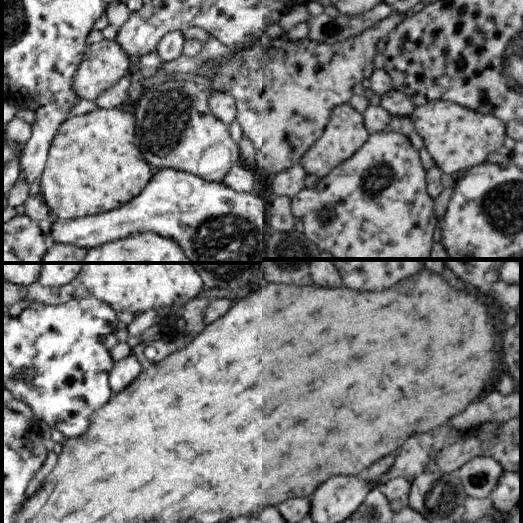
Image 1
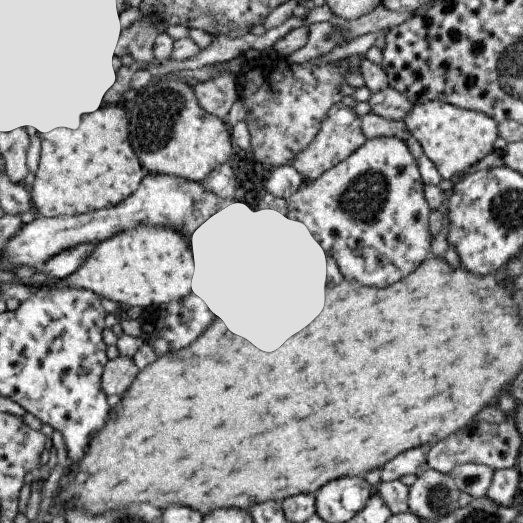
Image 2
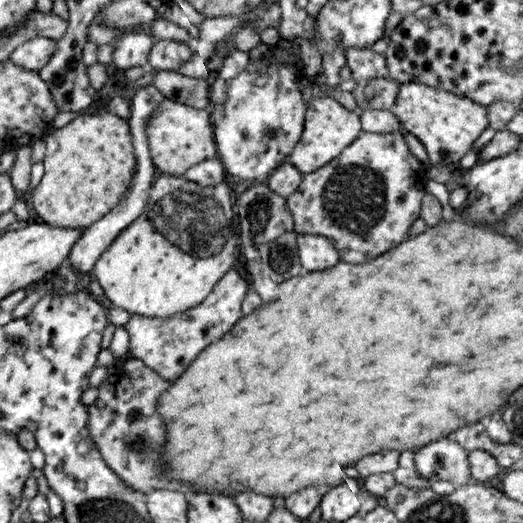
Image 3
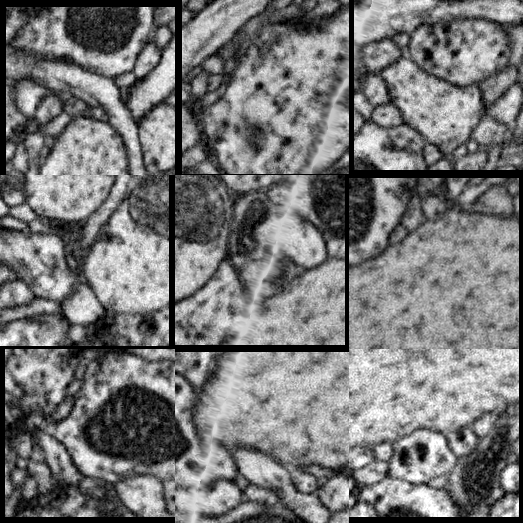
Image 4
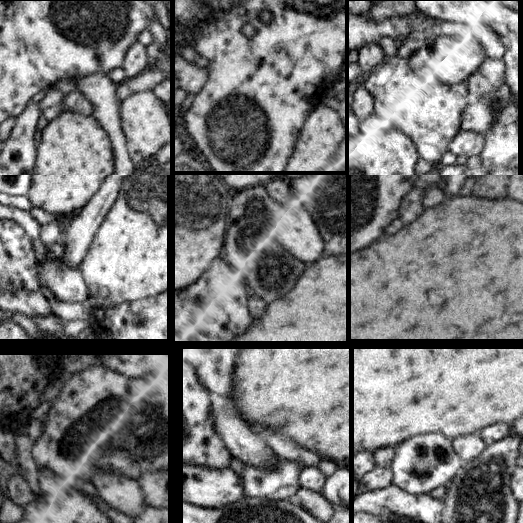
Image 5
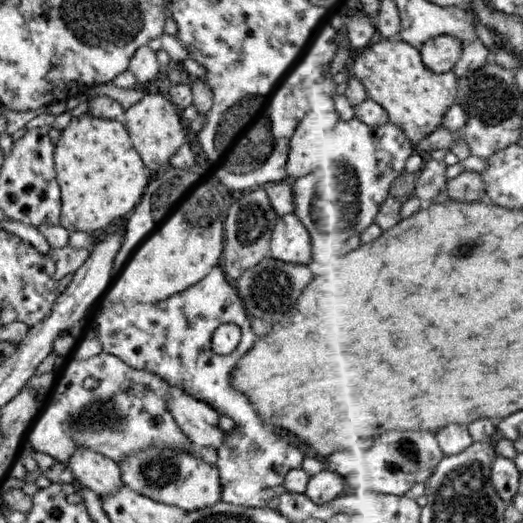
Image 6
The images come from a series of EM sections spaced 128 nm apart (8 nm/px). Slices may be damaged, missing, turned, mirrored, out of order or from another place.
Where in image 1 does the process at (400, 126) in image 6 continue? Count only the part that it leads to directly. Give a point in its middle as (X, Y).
(456, 138)

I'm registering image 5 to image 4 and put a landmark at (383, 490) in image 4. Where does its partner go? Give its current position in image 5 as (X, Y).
(395, 497)

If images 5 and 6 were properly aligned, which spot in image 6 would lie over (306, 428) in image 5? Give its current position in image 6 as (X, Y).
(289, 432)

